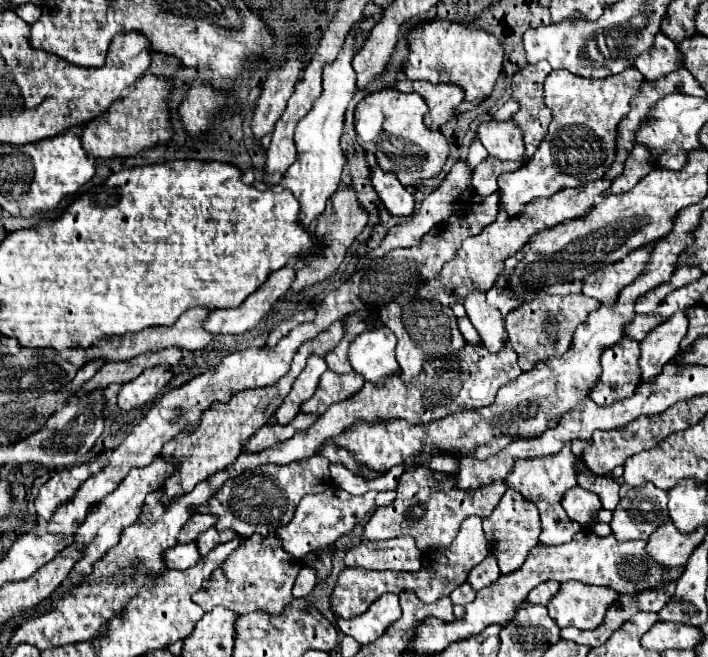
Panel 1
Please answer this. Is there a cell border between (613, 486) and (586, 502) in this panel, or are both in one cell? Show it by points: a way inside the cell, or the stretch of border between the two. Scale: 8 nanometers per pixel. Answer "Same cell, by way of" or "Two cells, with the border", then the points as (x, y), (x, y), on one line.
Two cells, with the border (578, 486), (582, 487), (583, 489), (586, 489), (587, 491), (590, 491), (591, 493), (595, 493), (595, 495), (598, 495), (602, 503), (602, 508)

